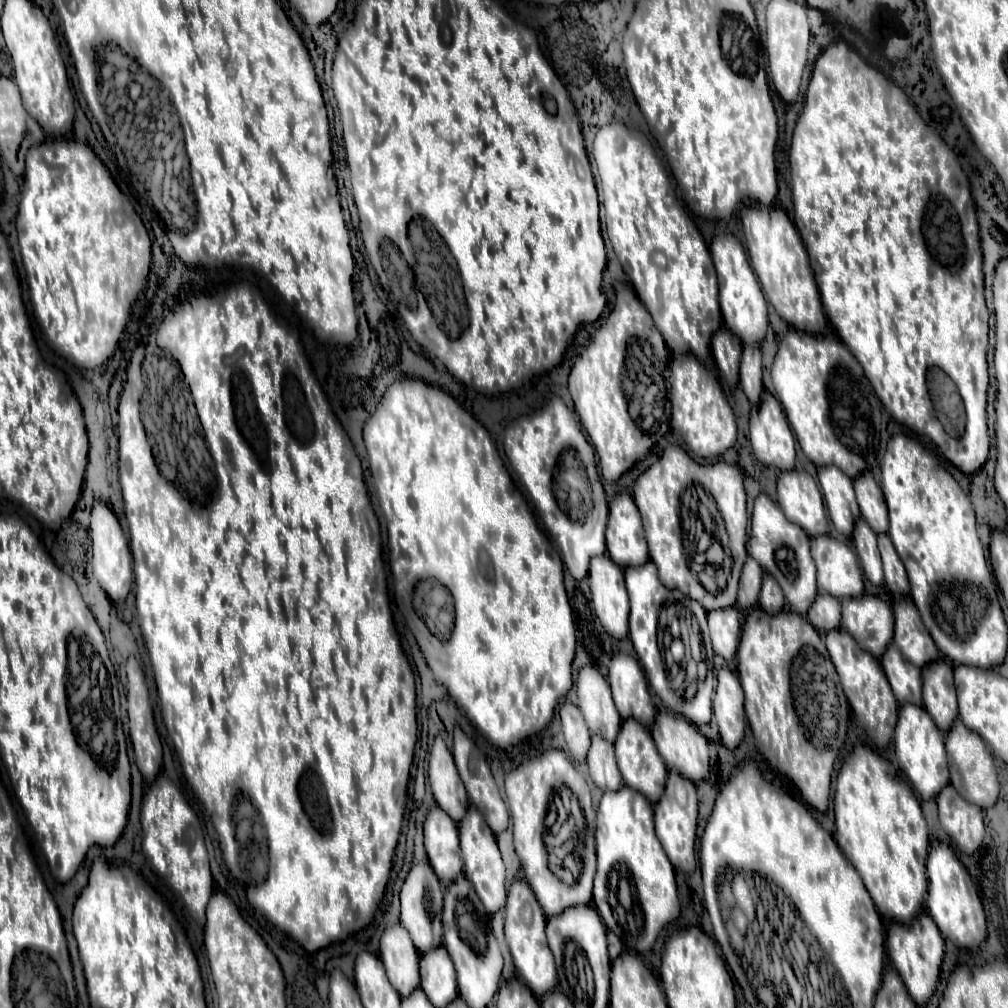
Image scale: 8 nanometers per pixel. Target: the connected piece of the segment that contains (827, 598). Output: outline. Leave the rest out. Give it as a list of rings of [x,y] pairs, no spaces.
[[[821,592],[813,600],[807,618],[819,632],[833,630],[841,624],[841,602],[837,598],[831,598],[831,594]]]

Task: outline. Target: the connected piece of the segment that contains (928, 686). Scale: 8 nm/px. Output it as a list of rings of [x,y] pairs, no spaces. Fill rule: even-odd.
[[[943,660],[931,662],[923,668],[923,706],[939,730],[947,732],[957,718],[957,690],[953,682],[953,668]]]

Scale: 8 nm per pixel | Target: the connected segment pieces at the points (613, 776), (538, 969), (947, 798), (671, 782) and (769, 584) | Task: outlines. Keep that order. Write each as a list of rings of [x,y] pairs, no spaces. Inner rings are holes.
[[[593,736],[591,750],[587,754],[589,774],[601,790],[619,790],[623,780],[615,762],[615,746],[605,738]]]
[[[517,878],[511,886],[509,886],[509,894],[507,894],[507,904],[505,904],[505,938],[515,962],[515,968],[519,972],[519,976],[523,978],[523,982],[527,982],[527,986],[531,986],[531,990],[535,990],[535,996],[545,994],[547,990],[556,987],[557,970],[555,958],[551,948],[547,946],[547,938],[545,938],[545,914],[543,908],[539,906],[531,886],[527,884],[525,878]]]
[[[951,784],[939,792],[937,806],[943,830],[963,852],[973,854],[985,836],[983,810],[967,802]]]
[[[669,770],[667,786],[663,798],[655,806],[655,832],[659,842],[665,848],[665,854],[669,856],[675,870],[691,874],[697,866],[695,862],[695,828],[697,828],[697,790],[695,782],[685,778],[677,770]]]
[[[769,572],[763,574],[759,606],[763,606],[763,610],[767,610],[767,614],[779,614],[779,610],[783,610],[783,606],[785,606],[785,594],[783,594],[779,582]]]

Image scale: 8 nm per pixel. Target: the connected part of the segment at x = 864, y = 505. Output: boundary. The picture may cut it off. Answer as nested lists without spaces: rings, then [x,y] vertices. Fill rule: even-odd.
[[[867,470],[859,478],[855,478],[855,494],[861,508],[861,516],[867,520],[867,524],[877,532],[887,532],[889,528],[889,516],[887,516],[887,504],[883,498],[883,492],[879,484],[873,478],[873,472]]]

